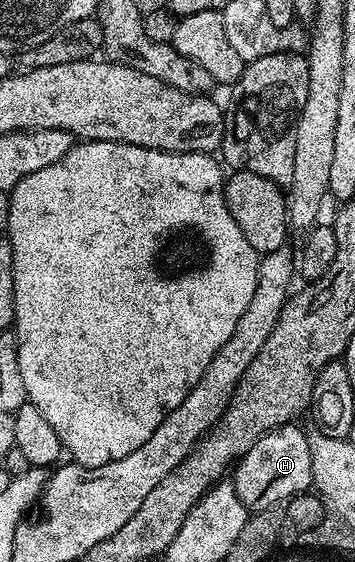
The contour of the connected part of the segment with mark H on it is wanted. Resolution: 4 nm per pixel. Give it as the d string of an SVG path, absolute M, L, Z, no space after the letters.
M296 424L279 426L278 429L270 431L269 434L263 434L244 453L244 457L235 463L234 485L238 492L238 500L242 500L242 504L249 512L269 510L270 507L286 501L294 494L305 493L312 486L312 461L310 460L308 435L303 429L300 431L298 427L299 425Z

